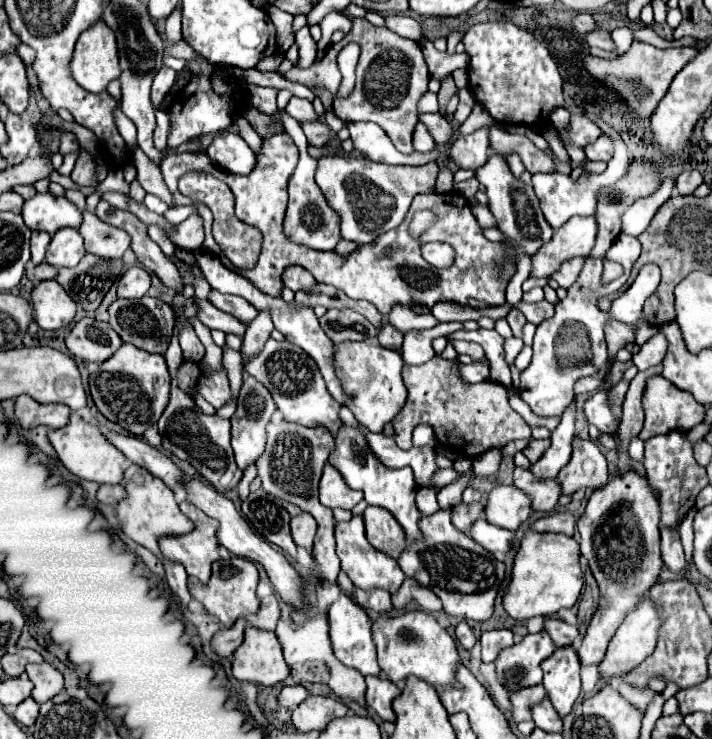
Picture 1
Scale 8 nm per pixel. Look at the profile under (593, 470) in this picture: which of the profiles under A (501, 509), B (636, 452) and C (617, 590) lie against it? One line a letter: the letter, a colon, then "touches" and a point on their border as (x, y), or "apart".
A: apart
B: apart
C: touches (601, 486)

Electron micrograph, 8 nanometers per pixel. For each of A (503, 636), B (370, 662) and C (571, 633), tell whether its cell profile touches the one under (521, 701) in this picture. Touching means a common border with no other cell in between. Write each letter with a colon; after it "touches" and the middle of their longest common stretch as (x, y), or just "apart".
A: apart
B: apart
C: apart

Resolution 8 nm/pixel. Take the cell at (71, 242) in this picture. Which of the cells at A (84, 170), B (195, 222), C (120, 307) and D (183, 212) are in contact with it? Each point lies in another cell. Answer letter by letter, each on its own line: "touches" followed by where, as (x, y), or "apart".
A: apart
B: apart
C: apart
D: apart

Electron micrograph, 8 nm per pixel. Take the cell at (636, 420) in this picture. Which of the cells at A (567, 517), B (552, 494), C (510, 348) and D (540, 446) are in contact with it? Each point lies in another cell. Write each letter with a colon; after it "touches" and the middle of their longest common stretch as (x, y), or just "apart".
A: apart
B: apart
C: apart
D: apart

